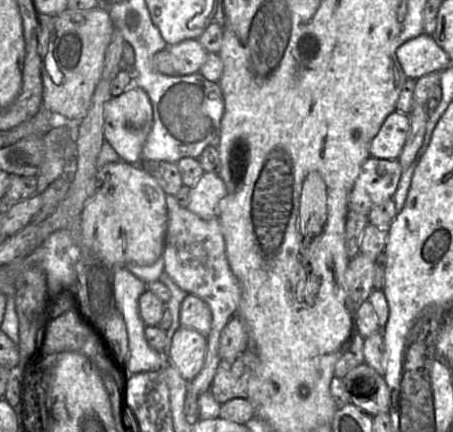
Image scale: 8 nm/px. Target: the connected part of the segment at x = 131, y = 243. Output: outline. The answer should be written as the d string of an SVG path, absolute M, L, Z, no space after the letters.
M121 160L99 168L96 192L80 218L87 245L112 265L150 265L163 255L168 224L166 193L141 165Z

